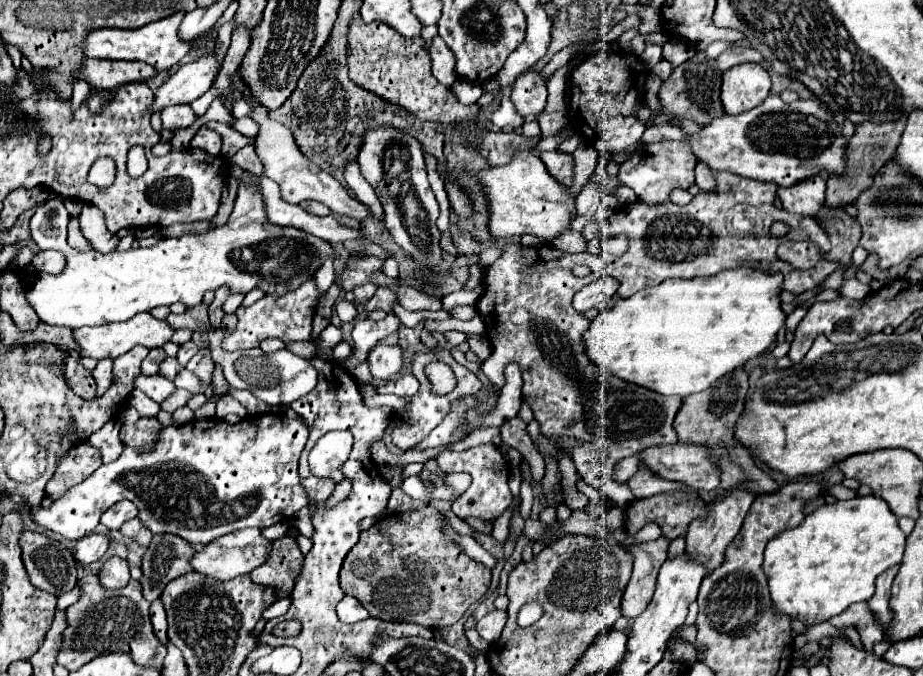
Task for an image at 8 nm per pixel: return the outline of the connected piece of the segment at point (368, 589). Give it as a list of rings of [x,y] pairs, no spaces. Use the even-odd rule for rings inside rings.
[[[431,505],[411,513],[389,515],[363,531],[357,547],[349,551],[341,567],[343,591],[359,599],[371,617],[421,623],[425,627],[457,623],[463,613],[485,595],[489,583],[491,569],[473,561],[443,533],[443,515]]]

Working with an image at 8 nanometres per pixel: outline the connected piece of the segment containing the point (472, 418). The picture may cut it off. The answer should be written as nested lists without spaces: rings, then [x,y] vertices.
[[[509,363],[504,374],[506,383],[501,389],[499,403],[497,403],[495,411],[487,413],[485,417],[479,417],[479,413],[475,413],[475,411],[467,413],[467,421],[473,425],[473,429],[501,427],[507,419],[517,417],[517,411],[519,411],[519,405],[521,405],[521,387],[523,387],[521,369],[517,367],[517,363]]]

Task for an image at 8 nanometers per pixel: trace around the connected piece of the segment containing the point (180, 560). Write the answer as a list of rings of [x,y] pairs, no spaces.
[[[153,535],[145,555],[143,555],[143,577],[139,579],[143,587],[143,597],[155,601],[161,597],[165,585],[191,571],[189,559],[193,549],[177,535]]]

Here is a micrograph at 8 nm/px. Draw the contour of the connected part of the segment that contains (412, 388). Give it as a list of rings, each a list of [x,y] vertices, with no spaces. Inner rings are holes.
[[[407,373],[407,375],[401,375],[399,379],[389,381],[383,387],[377,387],[377,393],[393,393],[399,397],[405,397],[405,395],[409,397],[409,395],[415,395],[417,389],[419,389],[419,383],[415,381],[415,377],[411,373]]]

